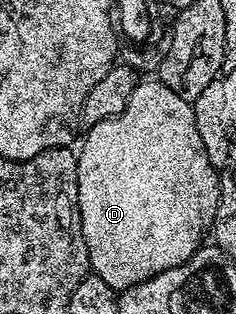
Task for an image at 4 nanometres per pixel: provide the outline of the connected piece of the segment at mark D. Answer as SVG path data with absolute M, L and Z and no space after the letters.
M139 81L124 113L120 113L114 119L105 119L96 126L89 128L85 133L86 140L82 143L82 151L77 152L78 157L78 204L80 205L80 217L82 218L82 232L84 241L88 245L90 254L90 269L93 274L102 278L115 293L126 291L132 285L142 283L153 275L159 275L162 271L172 269L188 257L192 257L198 252L198 248L203 246L205 237L213 228L214 220L218 218L220 202L218 203L218 179L220 172L212 165L208 153L204 149L204 141L200 141L200 129L196 129L196 117L194 116L193 102L181 99L168 85L160 81L146 83Z

